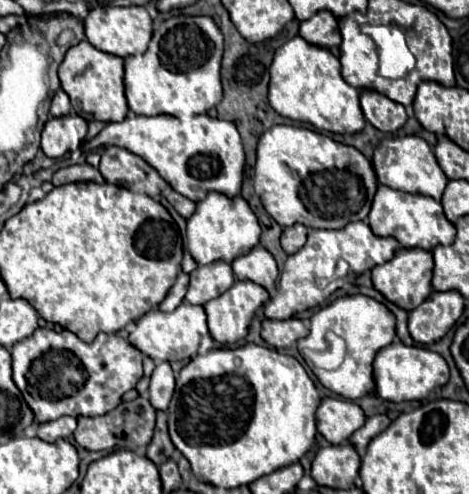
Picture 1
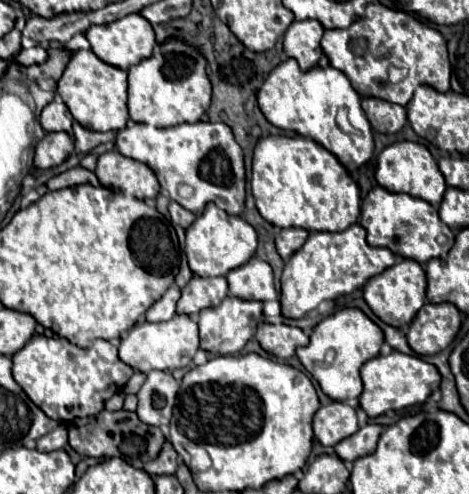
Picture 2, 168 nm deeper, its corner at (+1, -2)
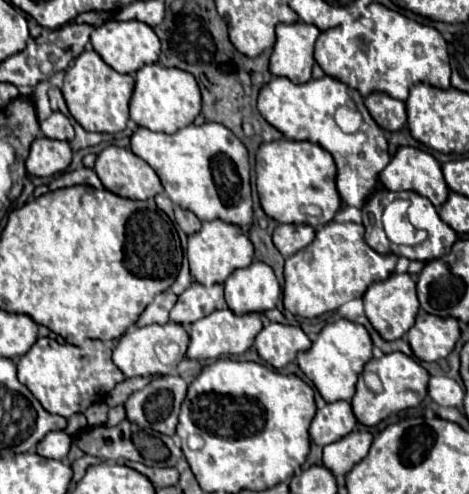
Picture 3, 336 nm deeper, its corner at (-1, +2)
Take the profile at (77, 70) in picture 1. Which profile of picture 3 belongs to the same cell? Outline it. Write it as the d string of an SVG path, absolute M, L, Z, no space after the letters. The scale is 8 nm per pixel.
M85 49L65 73L63 97L69 107L69 113L83 129L99 133L117 133L123 131L127 125L133 85L135 81L131 75L117 73L101 59L99 53L95 53L93 49Z

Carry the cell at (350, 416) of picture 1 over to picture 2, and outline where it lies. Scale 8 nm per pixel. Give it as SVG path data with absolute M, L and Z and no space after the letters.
M333 401L313 417L313 433L321 445L333 447L357 431L357 413L351 405Z

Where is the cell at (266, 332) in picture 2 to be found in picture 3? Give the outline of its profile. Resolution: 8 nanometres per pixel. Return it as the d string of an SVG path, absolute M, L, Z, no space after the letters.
M267 323L255 337L255 347L265 363L275 369L283 369L287 363L295 361L297 351L309 349L311 341L301 327Z

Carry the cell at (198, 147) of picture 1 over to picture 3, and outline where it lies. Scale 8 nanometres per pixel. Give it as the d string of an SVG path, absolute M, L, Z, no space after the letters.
M191 123L171 135L137 127L131 135L131 151L155 169L173 203L193 211L201 221L223 219L249 231L253 203L247 149L225 125Z

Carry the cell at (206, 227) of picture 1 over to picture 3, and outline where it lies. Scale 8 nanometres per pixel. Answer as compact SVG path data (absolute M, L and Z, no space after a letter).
M213 219L203 223L203 227L197 233L189 235L187 257L195 281L203 285L223 283L235 269L247 267L253 261L253 243L249 239L249 233L245 233L241 227L233 223L225 223L221 219Z

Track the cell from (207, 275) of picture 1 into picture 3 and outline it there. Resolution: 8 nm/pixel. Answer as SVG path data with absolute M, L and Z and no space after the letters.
M197 281L191 283L189 289L185 289L175 307L171 309L171 321L191 325L193 321L209 315L215 309L225 309L227 303L223 299L223 285L201 285Z

